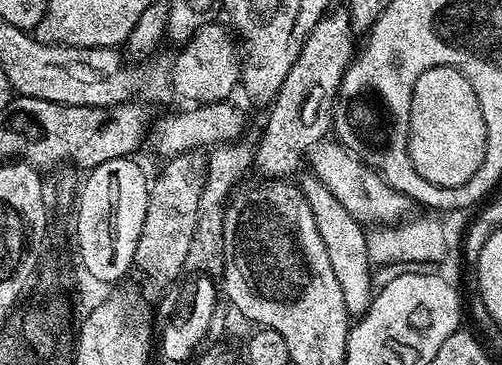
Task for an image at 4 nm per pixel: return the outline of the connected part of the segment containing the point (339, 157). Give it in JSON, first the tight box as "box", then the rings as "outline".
{"box":[307,139,415,225],"outline":[[[326,139],[312,147],[307,153],[307,161],[310,161],[310,170],[316,174],[328,190],[335,195],[335,199],[347,208],[352,217],[362,225],[382,225],[398,224],[410,216],[409,211],[415,207],[414,201],[407,197],[403,192],[399,192],[391,187],[384,177],[378,175],[376,171],[365,165],[357,156],[349,152],[345,145],[335,139]]]}

